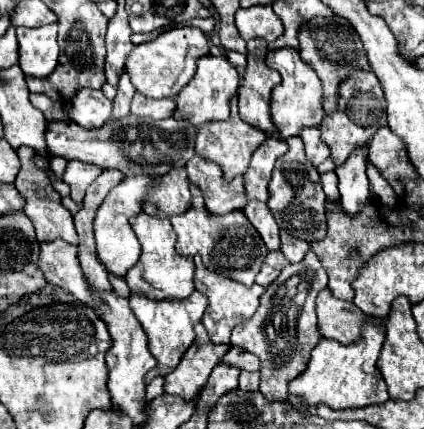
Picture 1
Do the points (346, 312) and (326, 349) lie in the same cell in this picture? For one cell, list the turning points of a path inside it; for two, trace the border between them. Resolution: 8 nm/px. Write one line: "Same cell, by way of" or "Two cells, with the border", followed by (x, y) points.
Two cells, with the border (322, 337), (349, 345), (358, 341), (363, 324), (383, 324)

